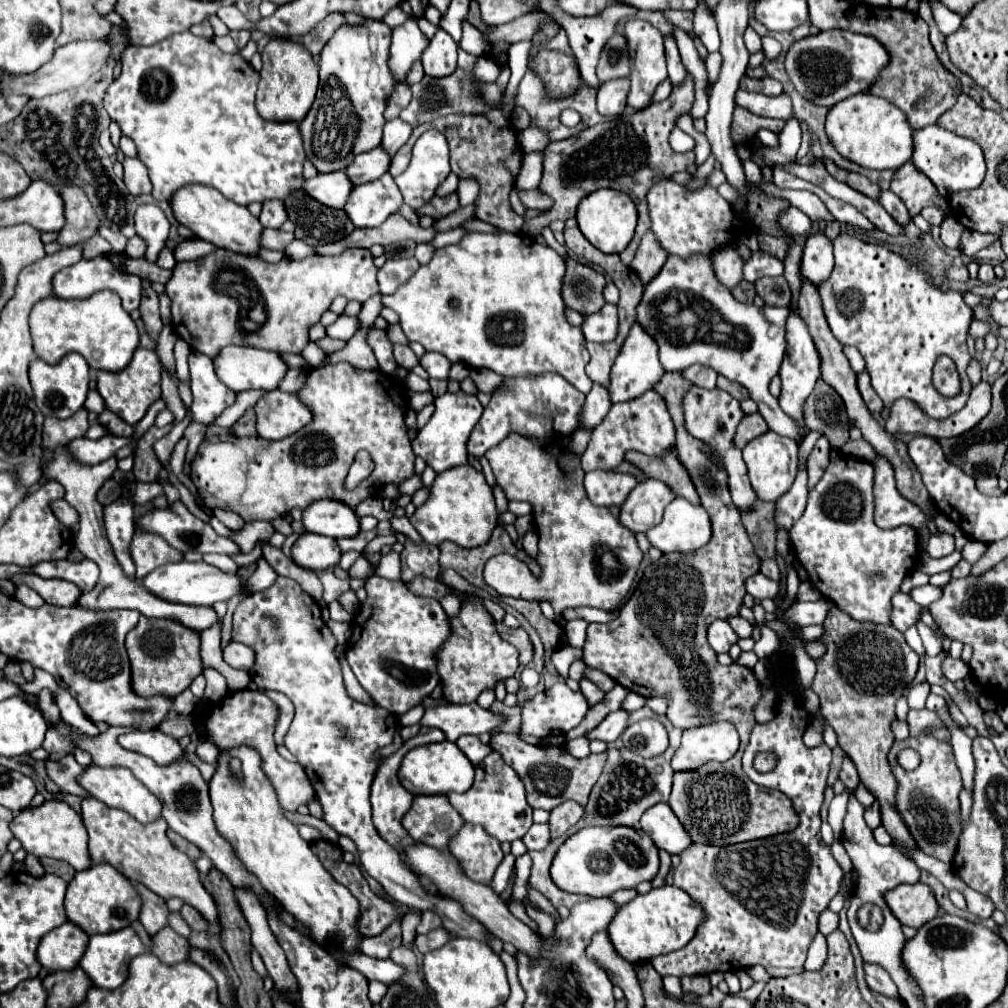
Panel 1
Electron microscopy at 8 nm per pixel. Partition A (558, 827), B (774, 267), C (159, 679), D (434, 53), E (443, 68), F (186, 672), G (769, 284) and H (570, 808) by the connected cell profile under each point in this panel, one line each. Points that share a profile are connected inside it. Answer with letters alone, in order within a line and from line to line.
A H
B
C F
D E
G

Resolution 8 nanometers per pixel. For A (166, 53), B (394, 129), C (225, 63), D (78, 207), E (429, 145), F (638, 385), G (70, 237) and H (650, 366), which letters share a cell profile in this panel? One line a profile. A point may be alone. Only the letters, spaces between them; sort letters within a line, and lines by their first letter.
A C
B
D G
E
F H

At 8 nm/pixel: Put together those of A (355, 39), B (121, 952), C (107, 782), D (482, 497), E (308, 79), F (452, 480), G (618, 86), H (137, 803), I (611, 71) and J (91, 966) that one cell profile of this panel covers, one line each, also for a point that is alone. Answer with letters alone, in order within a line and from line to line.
A
B J
C H
D F
E
G
I

